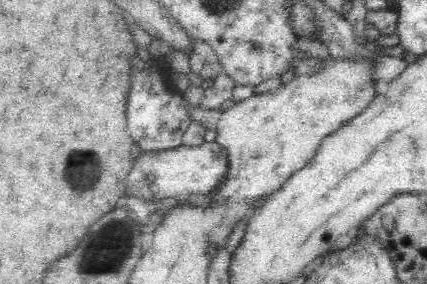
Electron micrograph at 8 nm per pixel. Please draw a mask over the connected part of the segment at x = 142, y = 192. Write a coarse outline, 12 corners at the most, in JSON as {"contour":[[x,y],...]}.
{"contour":[[213,141],[141,153],[127,192],[142,199],[214,193],[230,151]]}

